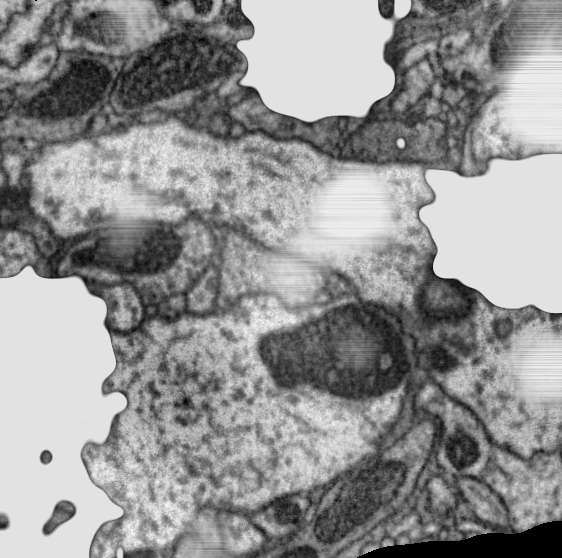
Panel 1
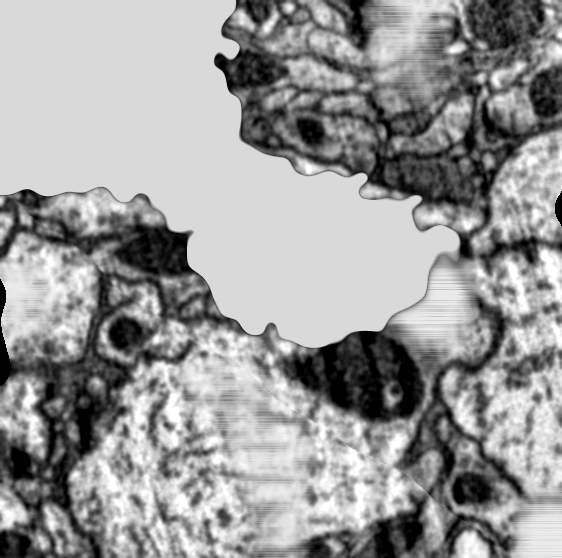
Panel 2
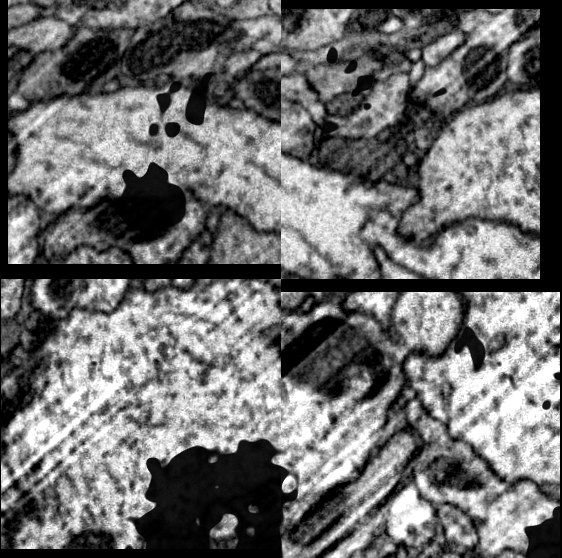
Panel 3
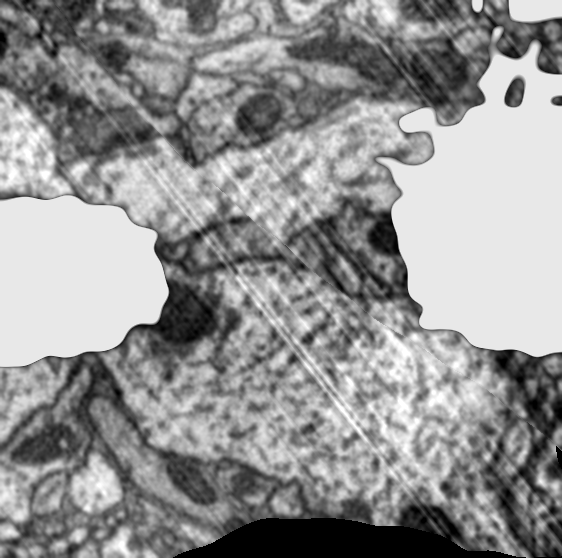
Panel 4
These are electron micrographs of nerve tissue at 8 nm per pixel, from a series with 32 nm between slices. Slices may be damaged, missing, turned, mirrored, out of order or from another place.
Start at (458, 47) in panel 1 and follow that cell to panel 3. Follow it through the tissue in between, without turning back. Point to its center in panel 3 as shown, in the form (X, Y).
(435, 53)

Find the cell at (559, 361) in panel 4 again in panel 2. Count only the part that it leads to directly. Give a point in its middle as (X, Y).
(54, 407)

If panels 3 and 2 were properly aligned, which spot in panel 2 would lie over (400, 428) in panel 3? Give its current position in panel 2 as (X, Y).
(433, 443)

